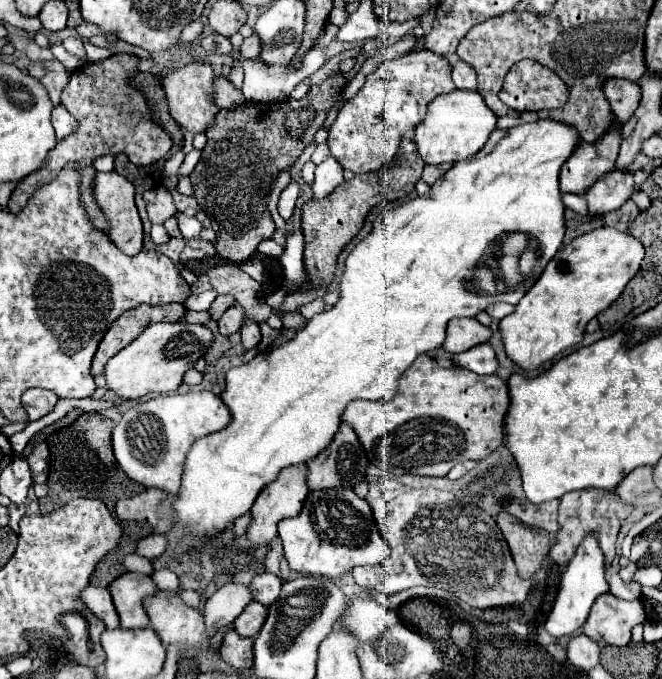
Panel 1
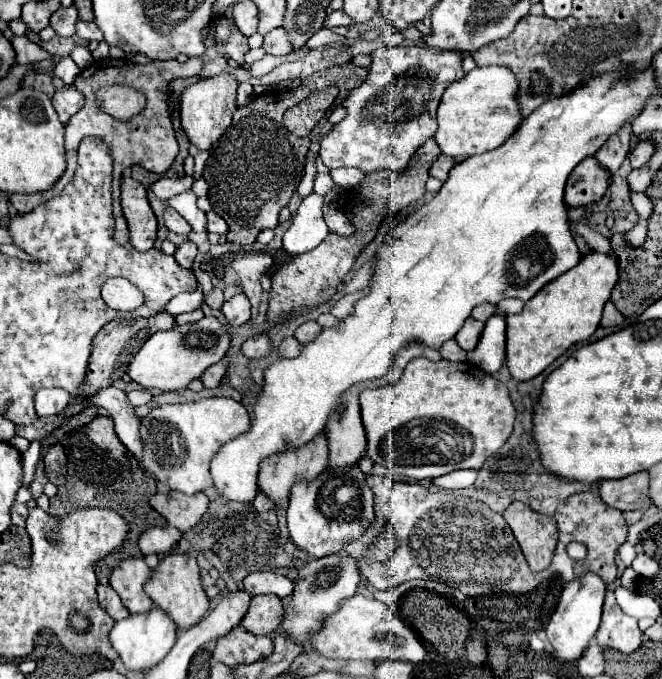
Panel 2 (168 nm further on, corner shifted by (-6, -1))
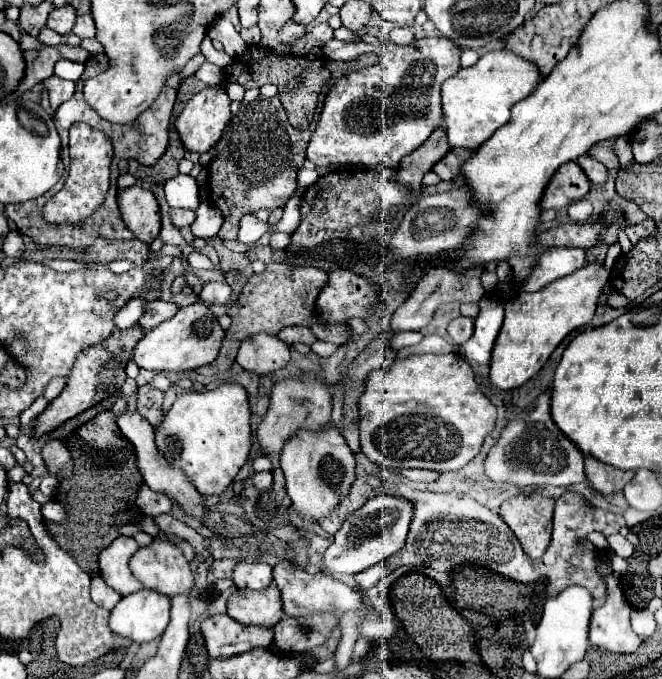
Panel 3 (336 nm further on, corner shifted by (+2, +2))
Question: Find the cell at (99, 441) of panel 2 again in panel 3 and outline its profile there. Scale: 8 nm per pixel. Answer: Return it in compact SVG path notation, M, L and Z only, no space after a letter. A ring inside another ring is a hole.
M110 410L100 412L94 420L80 426L76 434L66 438L66 446L72 454L74 470L70 478L60 482L60 488L54 496L54 502L66 508L66 520L46 522L46 528L60 548L70 552L90 576L96 576L98 556L120 536L118 528L140 518L136 496L142 484L142 476L136 468L134 448L120 434L116 426L116 416Z

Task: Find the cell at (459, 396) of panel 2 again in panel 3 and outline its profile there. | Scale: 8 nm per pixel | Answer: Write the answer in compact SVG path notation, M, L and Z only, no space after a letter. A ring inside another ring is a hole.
M410 354L406 358L398 358L390 370L374 370L364 386L364 392L360 396L360 444L362 444L362 452L366 454L366 458L370 462L374 462L380 468L392 468L392 470L404 470L404 468L426 468L426 470L436 470L436 472L450 472L450 470L460 470L462 466L466 466L470 460L474 460L474 456L480 452L486 436L494 430L496 426L496 406L490 402L490 398L486 394L482 394L482 390L476 384L474 378L474 370L470 368L470 364L460 358L458 354Z

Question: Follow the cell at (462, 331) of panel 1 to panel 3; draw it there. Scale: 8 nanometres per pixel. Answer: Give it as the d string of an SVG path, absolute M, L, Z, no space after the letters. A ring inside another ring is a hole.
M458 316L458 318L452 320L450 326L448 326L448 334L450 334L452 342L458 344L458 346L464 344L464 342L472 336L472 332L474 332L474 320L472 320L472 318Z

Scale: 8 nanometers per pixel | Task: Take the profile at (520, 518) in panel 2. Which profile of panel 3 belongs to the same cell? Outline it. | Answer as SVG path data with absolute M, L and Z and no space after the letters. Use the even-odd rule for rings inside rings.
M542 494L512 496L500 506L500 516L520 540L524 552L538 560L550 544L550 520L554 500Z

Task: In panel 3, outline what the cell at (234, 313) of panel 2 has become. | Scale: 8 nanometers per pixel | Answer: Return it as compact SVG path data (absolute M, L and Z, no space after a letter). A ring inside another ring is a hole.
M208 282L208 284L202 288L200 300L202 300L204 304L228 304L230 296L232 296L232 288L230 288L230 284Z

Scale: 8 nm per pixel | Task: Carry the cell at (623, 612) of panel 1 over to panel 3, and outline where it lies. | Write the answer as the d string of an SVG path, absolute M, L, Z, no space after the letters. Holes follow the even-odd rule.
M612 574L606 580L608 596L606 602L592 612L590 620L590 644L600 646L610 652L630 654L636 652L642 644L640 636L632 632L630 628L630 604L626 602L618 582L612 578Z

